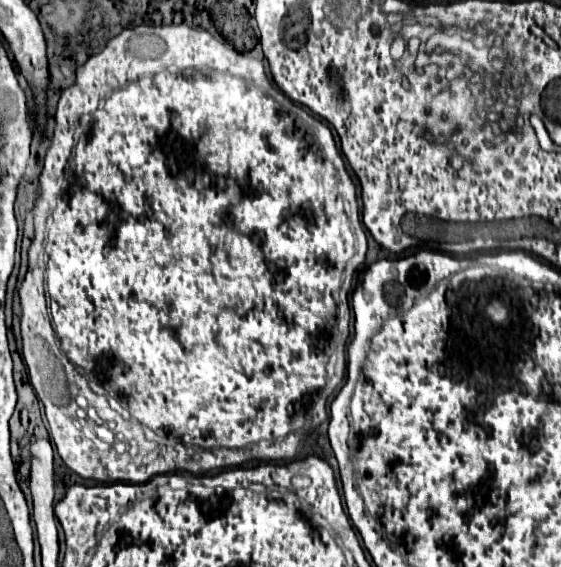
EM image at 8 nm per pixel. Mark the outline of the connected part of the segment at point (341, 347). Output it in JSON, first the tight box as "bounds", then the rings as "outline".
{"bounds":[18,24,368,484],"outline":[[[186,24],[126,28],[118,36],[110,38],[102,52],[90,56],[76,70],[76,82],[62,92],[58,102],[56,128],[44,156],[39,176],[40,190],[34,200],[34,240],[28,250],[28,272],[18,288],[22,308],[20,332],[22,356],[28,366],[30,384],[38,400],[42,400],[46,406],[50,440],[56,444],[64,464],[82,478],[138,484],[148,482],[158,474],[176,470],[204,474],[214,468],[240,466],[248,460],[293,460],[304,434],[299,432],[300,428],[308,436],[328,419],[328,398],[345,375],[346,344],[350,337],[348,294],[355,273],[364,266],[368,250],[354,182],[344,166],[330,128],[314,114],[300,118],[300,114],[306,112],[288,100],[278,88],[270,86],[262,64],[250,62],[234,50],[232,54],[226,54],[222,44],[224,40],[214,38],[206,30],[194,30]]]}

